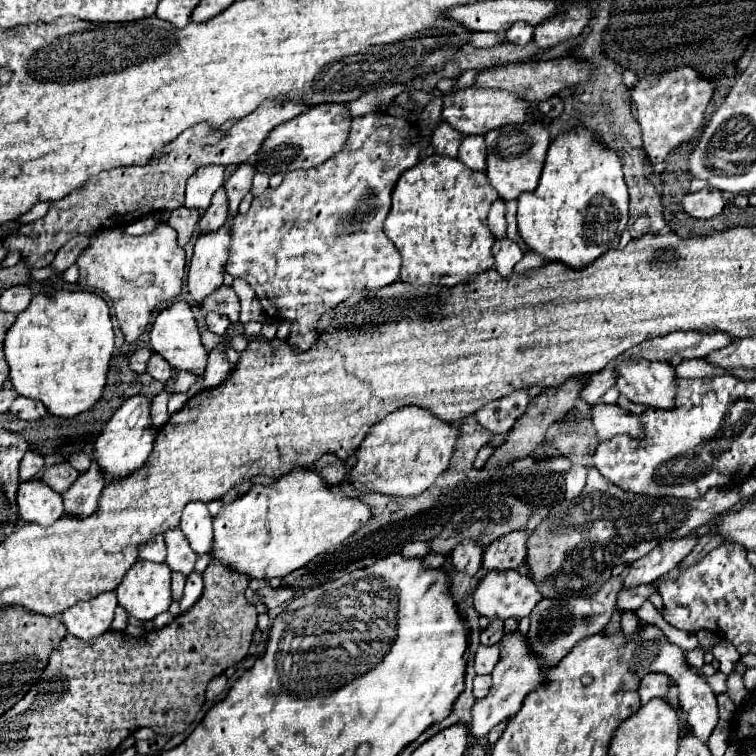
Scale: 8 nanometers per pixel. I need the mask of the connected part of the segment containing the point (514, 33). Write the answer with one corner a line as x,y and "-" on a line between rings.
515,22
509,30
507,30
507,40
519,46
525,46
527,42
533,40
533,26
527,22

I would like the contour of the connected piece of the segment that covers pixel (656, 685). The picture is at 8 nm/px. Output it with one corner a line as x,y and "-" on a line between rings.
647,674
639,688
641,706
645,706
651,698
667,698
669,686
671,686
671,682
669,682
667,674

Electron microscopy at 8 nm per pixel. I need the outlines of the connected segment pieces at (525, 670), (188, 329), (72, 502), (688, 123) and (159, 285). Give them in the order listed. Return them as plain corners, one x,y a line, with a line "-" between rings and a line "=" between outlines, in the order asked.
515,632
515,634
503,638
503,642
501,642
501,660
495,666
491,676
493,676
493,688
491,688
489,696
483,698
483,700
477,700
473,704
473,708
471,708
471,724
467,728
469,728
469,736
473,736
473,738
487,736
489,730
495,724
515,716
517,710
521,708
525,696
543,682
545,670
541,670
539,662
533,656
529,656
529,648
527,648
525,636
=
175,302
171,304
167,310
161,310
153,324
151,324
151,348
161,354
171,368
175,368
177,372
191,372
195,376
203,376
205,368
207,368
207,350
201,344
201,336
191,312
191,306
187,302
=
91,462
89,472
81,474
77,482
63,494
65,516
85,518
87,514
93,514
97,510
97,500
103,486
105,486
105,478
97,468
97,464
=
679,66
659,76
643,76
631,88
631,104
637,112
637,122
643,132
643,150
653,164
667,158
669,150
689,142
703,128
705,108
713,98
715,84
703,78
691,66
=
165,222
151,234
129,236
119,230
103,230
77,258
79,284
97,288
113,302
115,318
125,342
135,342
149,326
151,314
181,292
185,252
177,244
177,232

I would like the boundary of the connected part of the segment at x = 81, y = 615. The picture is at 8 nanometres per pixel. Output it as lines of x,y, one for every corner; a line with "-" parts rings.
103,592
89,602
79,602
73,608
63,610
61,620
69,634
81,640
91,640
109,630
115,608
117,608
115,592

